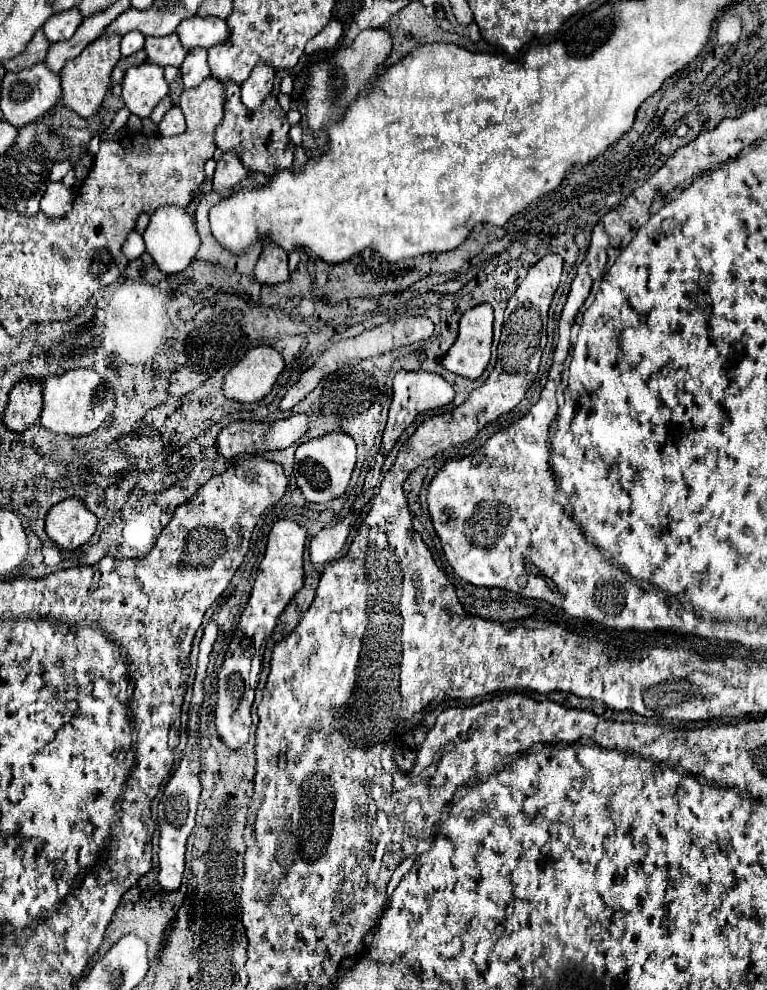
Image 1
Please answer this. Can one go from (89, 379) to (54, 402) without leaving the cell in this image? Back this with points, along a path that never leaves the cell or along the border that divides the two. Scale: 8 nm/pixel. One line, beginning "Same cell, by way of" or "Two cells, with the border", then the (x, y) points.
Same cell, by way of (71, 389)

